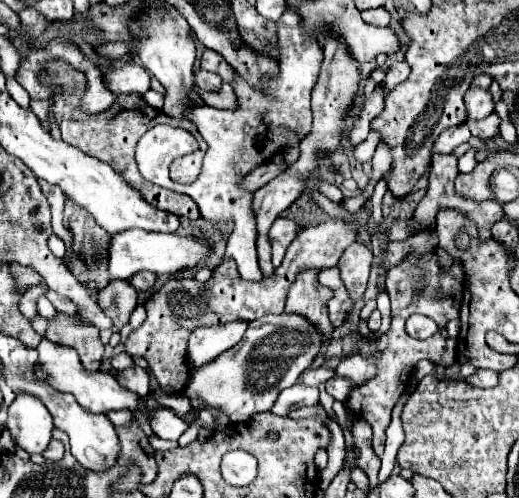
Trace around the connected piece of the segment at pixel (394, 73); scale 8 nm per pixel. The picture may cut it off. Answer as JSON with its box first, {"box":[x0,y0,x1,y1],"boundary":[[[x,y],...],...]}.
{"box":[383,62,411,92],"boundary":[[[393,62],[393,64],[389,66],[389,70],[387,70],[387,78],[385,78],[385,82],[383,82],[383,90],[385,90],[385,92],[387,92],[387,90],[393,90],[397,84],[405,82],[407,76],[409,76],[409,72],[411,72],[411,68],[409,68],[407,62]]]}

